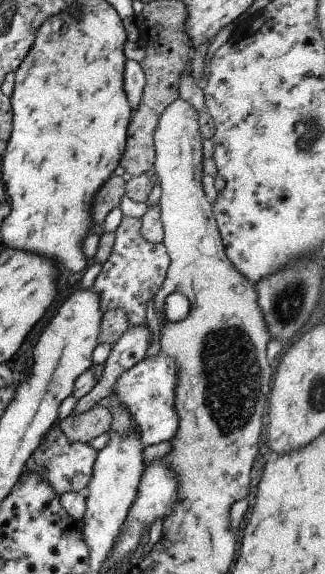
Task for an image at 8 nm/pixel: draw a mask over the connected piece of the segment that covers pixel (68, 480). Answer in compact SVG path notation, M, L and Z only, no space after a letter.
M54 424L43 442L33 451L24 472L39 471L39 478L43 479L58 497L66 492L79 493L87 486L96 456L97 452L87 443L69 441L57 424Z

